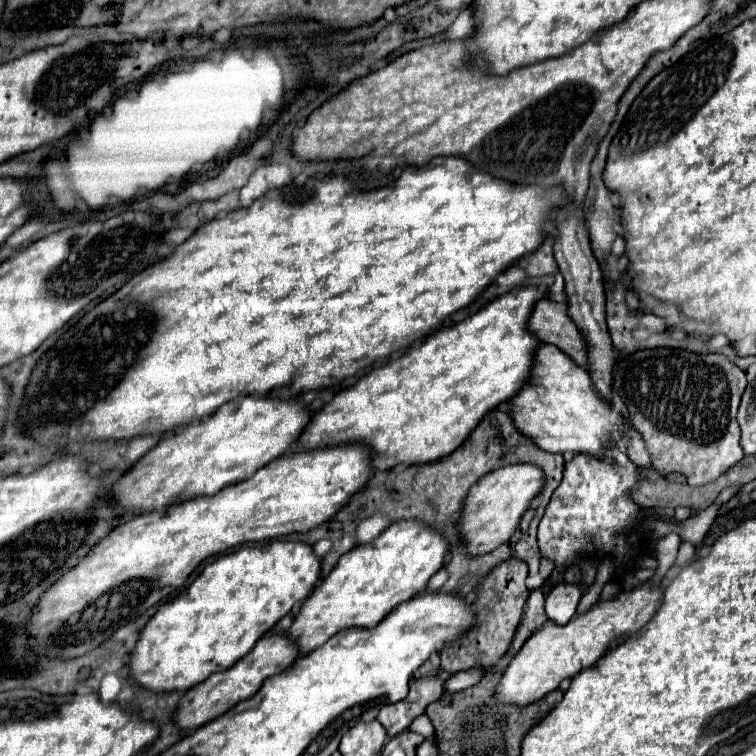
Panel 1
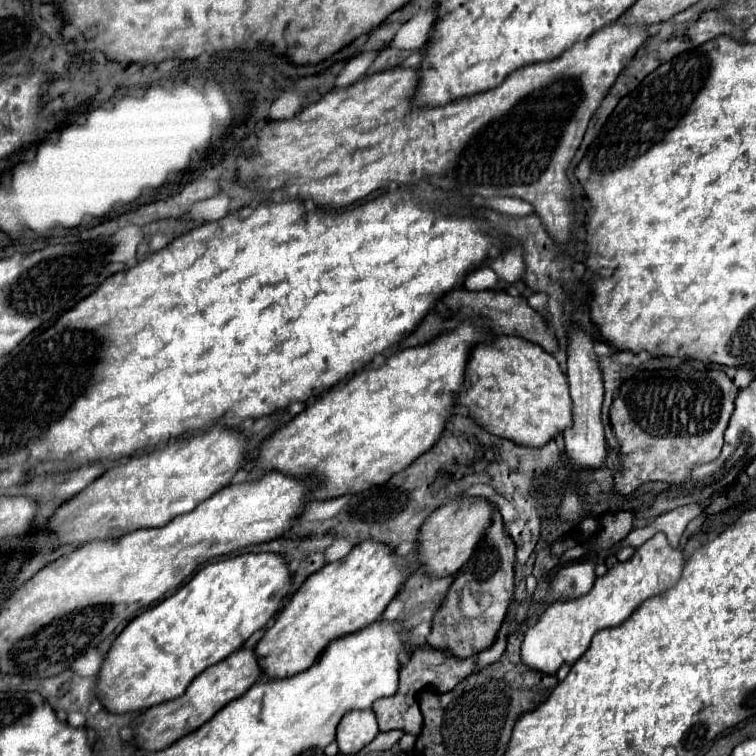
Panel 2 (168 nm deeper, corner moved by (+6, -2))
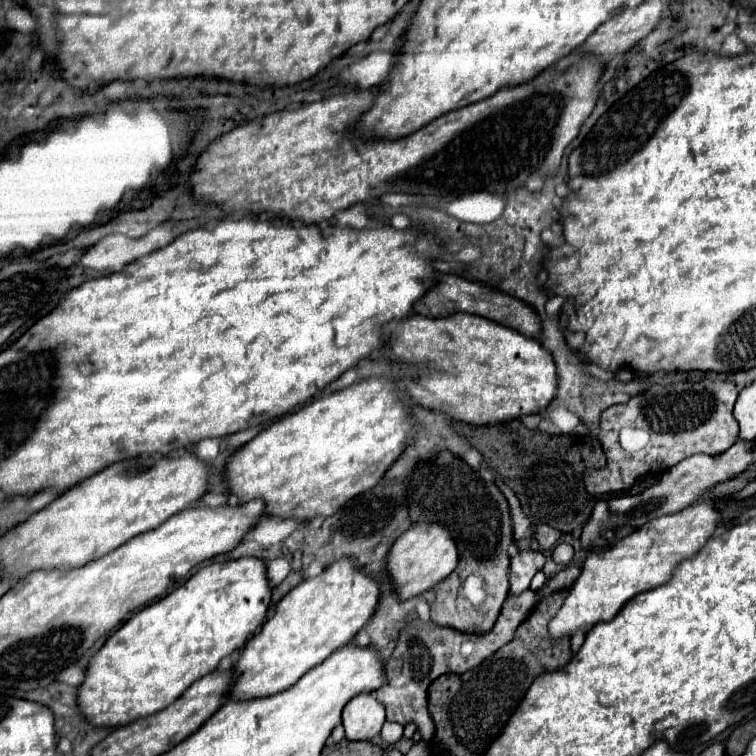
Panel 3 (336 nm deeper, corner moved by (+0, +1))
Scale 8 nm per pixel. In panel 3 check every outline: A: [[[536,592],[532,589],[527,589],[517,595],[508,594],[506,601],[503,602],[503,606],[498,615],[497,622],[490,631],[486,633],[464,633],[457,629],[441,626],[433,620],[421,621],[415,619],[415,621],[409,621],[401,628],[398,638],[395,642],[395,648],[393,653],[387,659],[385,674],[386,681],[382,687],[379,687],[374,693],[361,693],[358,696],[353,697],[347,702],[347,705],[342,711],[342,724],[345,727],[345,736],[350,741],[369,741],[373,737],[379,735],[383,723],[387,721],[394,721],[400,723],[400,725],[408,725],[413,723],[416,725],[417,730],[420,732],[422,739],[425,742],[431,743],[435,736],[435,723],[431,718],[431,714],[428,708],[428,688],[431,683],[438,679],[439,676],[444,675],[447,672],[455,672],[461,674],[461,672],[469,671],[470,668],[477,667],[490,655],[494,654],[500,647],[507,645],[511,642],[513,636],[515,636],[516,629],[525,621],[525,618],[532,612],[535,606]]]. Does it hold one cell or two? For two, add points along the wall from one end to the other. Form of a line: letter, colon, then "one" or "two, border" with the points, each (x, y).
A: two, border (373, 694), (383, 705), (386, 719)

